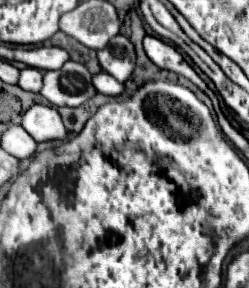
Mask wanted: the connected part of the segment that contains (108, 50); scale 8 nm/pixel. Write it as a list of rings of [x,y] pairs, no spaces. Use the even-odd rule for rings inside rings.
[[[118,34],[114,36],[106,48],[98,50],[98,60],[104,72],[108,72],[110,76],[114,76],[118,82],[126,82],[134,70],[134,62],[136,62],[136,54],[134,54],[134,46],[132,42]]]

